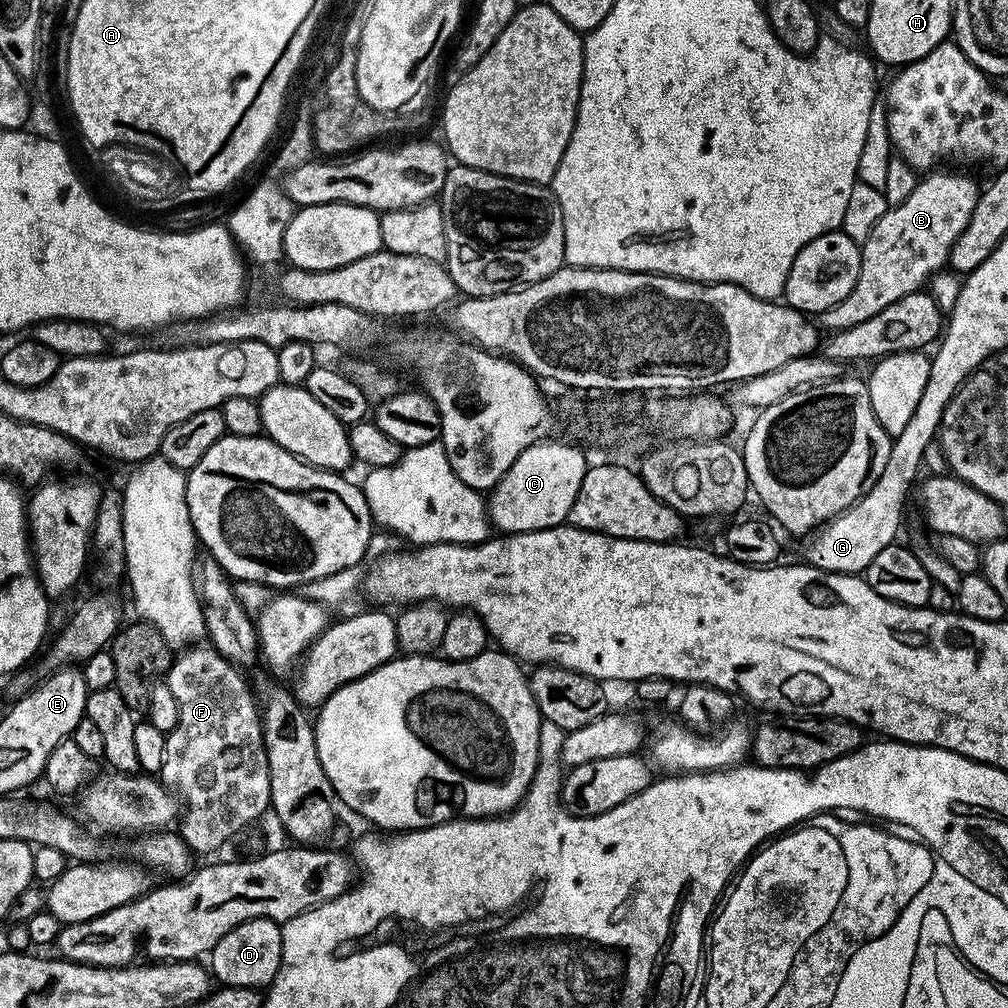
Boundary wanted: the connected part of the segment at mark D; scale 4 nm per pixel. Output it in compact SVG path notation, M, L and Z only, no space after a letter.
M251 920L234 926L212 947L210 972L221 985L267 989L280 969L282 958L281 925L274 920Z

